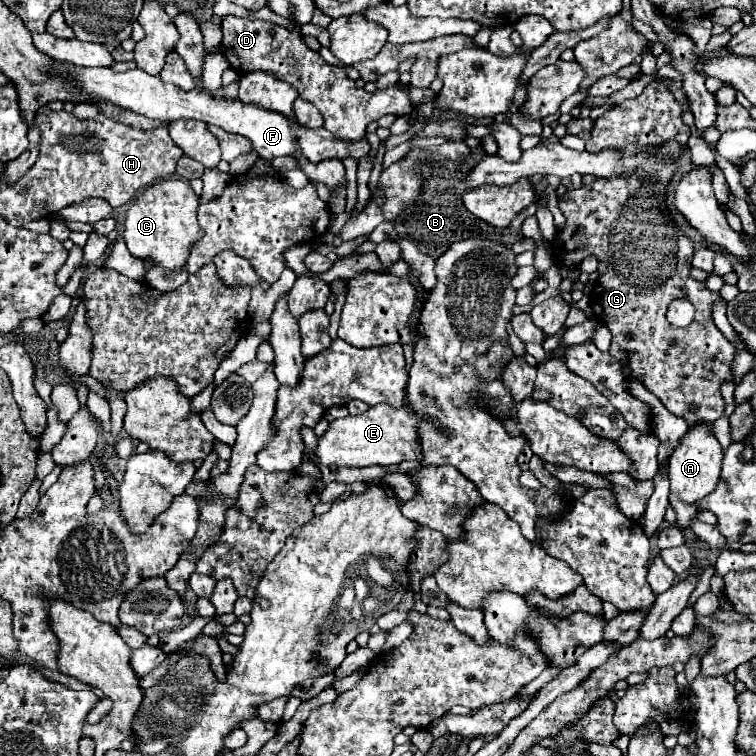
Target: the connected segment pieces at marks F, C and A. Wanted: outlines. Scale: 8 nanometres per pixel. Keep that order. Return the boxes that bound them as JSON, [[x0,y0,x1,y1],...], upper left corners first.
[[74,67,370,163],[124,179,202,271],[668,423,722,529]]

